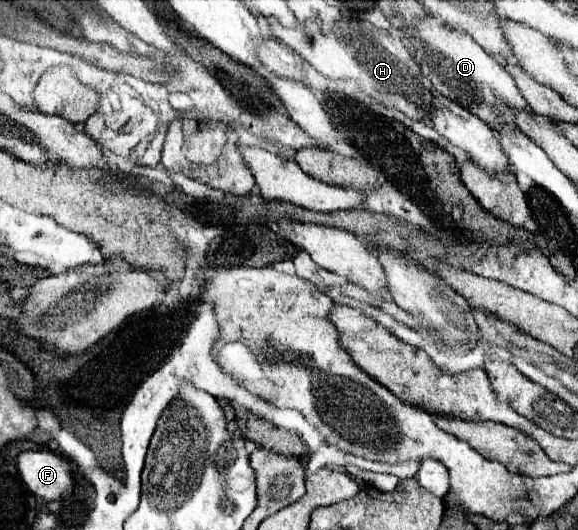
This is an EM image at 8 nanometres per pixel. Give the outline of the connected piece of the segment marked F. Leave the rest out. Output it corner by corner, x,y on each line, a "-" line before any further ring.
26,450
18,456
18,472
28,490
44,500
68,496
74,488
70,462
52,450

